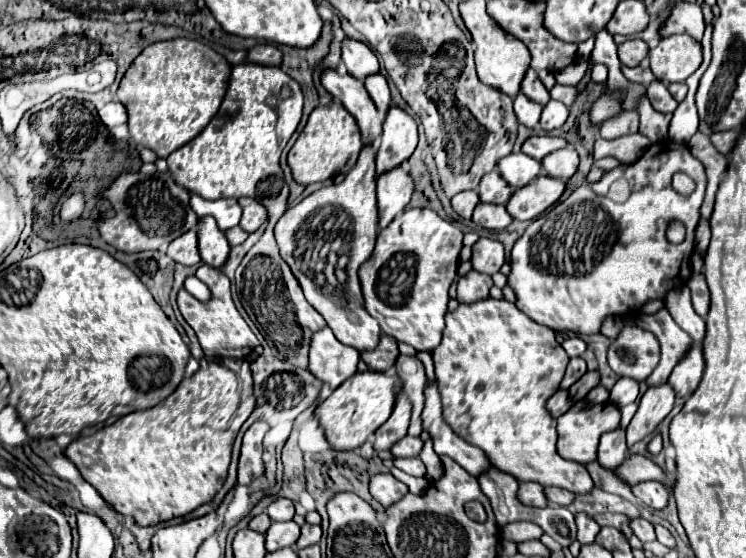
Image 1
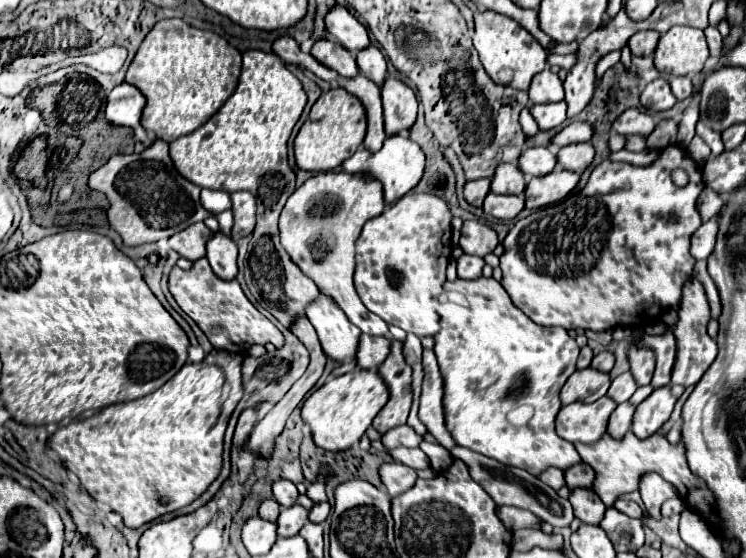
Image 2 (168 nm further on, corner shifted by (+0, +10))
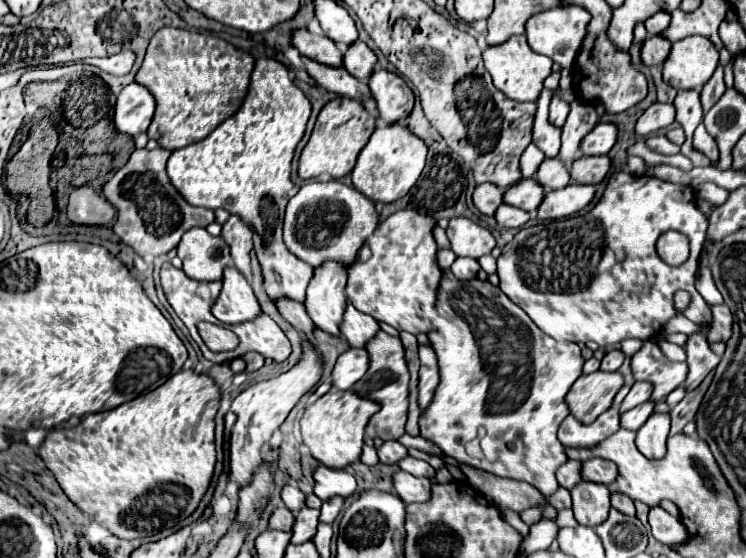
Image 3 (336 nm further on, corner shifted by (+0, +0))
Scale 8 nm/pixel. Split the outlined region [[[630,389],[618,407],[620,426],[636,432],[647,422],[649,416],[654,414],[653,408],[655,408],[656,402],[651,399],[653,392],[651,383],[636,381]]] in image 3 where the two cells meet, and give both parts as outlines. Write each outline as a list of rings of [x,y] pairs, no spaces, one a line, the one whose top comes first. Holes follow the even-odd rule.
[[[636,381],[630,389],[631,390],[629,390],[621,404],[619,404],[618,409],[620,414],[623,414],[628,410],[631,410],[631,408],[635,408],[635,406],[639,406],[639,404],[643,404],[643,402],[647,402],[647,400],[651,399],[653,386],[649,382]]]
[[[647,400],[635,408],[631,408],[627,412],[620,414],[620,426],[626,428],[626,430],[632,430],[632,432],[639,431],[639,428],[647,422],[649,416],[654,414],[653,408],[655,408],[655,400]]]

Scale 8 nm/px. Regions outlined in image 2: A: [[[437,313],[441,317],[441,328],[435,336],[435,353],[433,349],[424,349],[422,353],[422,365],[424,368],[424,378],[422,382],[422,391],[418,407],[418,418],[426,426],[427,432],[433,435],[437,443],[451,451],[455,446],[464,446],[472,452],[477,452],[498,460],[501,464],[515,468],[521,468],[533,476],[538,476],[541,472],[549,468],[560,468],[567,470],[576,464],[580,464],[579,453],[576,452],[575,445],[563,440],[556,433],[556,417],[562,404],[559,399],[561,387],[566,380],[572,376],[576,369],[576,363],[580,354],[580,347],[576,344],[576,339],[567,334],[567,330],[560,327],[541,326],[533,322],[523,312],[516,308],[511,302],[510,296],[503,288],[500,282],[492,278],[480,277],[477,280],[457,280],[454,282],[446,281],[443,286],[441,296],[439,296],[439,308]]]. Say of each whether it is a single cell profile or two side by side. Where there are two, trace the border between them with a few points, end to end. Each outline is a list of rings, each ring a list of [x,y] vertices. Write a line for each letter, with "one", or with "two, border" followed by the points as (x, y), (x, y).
A: two, border (435, 353), (443, 384), (443, 418), (450, 436), (457, 444)

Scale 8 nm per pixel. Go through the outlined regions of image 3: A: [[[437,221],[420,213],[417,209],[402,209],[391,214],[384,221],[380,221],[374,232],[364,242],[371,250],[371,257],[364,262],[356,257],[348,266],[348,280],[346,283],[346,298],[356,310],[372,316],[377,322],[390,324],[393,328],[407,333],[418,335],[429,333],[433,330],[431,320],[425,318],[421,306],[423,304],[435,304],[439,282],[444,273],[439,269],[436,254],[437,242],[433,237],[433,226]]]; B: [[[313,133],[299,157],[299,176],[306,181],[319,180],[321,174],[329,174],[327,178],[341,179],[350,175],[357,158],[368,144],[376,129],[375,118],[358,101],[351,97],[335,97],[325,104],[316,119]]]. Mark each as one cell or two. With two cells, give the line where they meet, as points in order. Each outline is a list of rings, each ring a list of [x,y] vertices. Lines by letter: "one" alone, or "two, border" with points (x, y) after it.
A: one
B: one

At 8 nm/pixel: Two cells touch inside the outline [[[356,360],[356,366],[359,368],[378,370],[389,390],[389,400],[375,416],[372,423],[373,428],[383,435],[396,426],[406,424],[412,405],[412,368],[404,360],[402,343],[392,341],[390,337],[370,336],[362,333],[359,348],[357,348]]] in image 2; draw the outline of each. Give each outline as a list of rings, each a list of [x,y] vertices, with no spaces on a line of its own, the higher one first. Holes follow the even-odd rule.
[[[362,333],[357,348],[356,366],[365,370],[378,370],[390,354],[391,342],[390,337]]]
[[[391,342],[390,354],[378,369],[389,390],[389,400],[377,413],[372,426],[379,432],[391,431],[396,426],[406,424],[412,405],[412,368],[404,360],[402,343]]]

